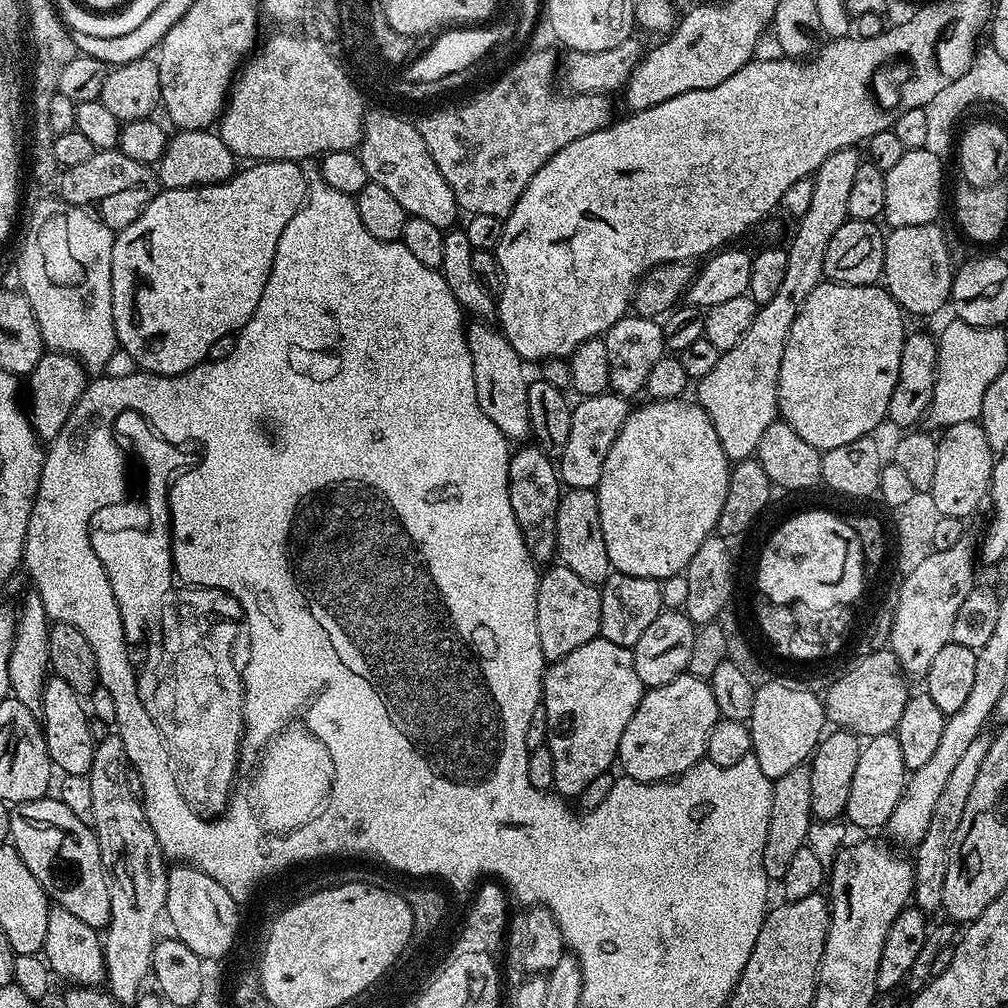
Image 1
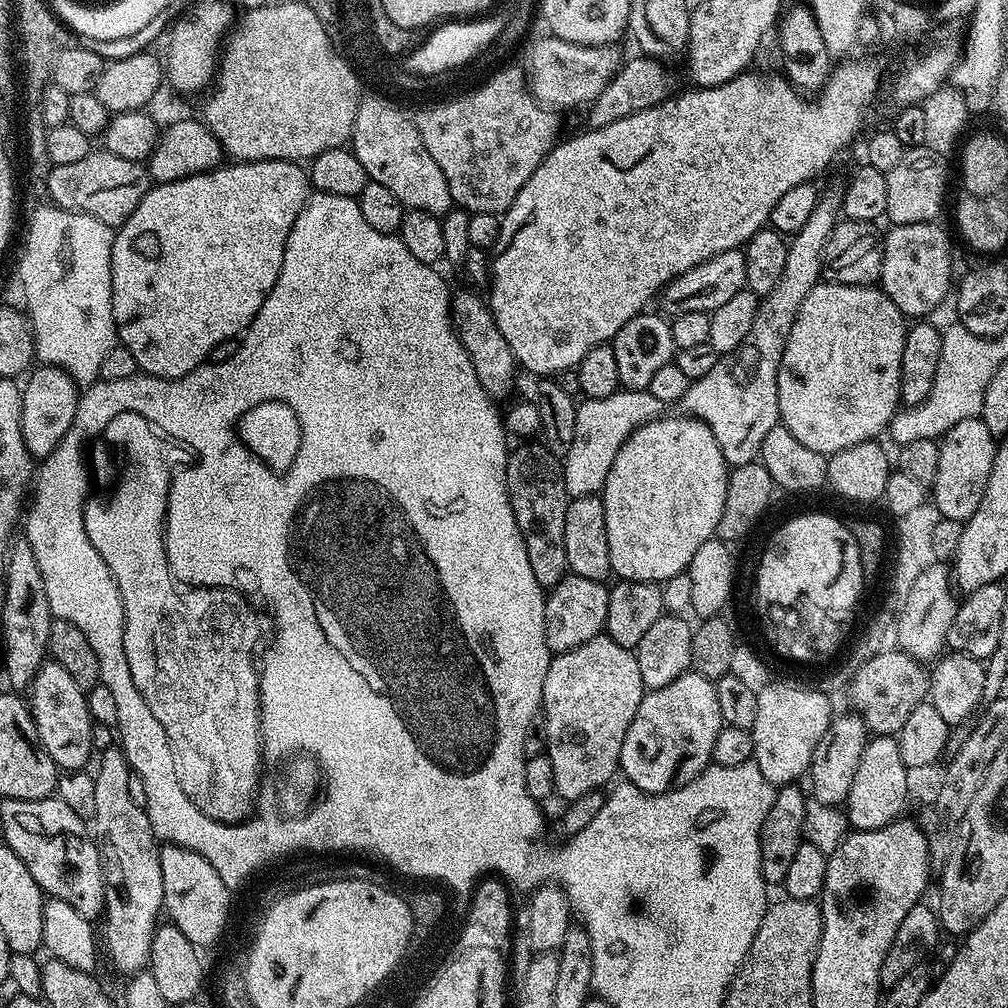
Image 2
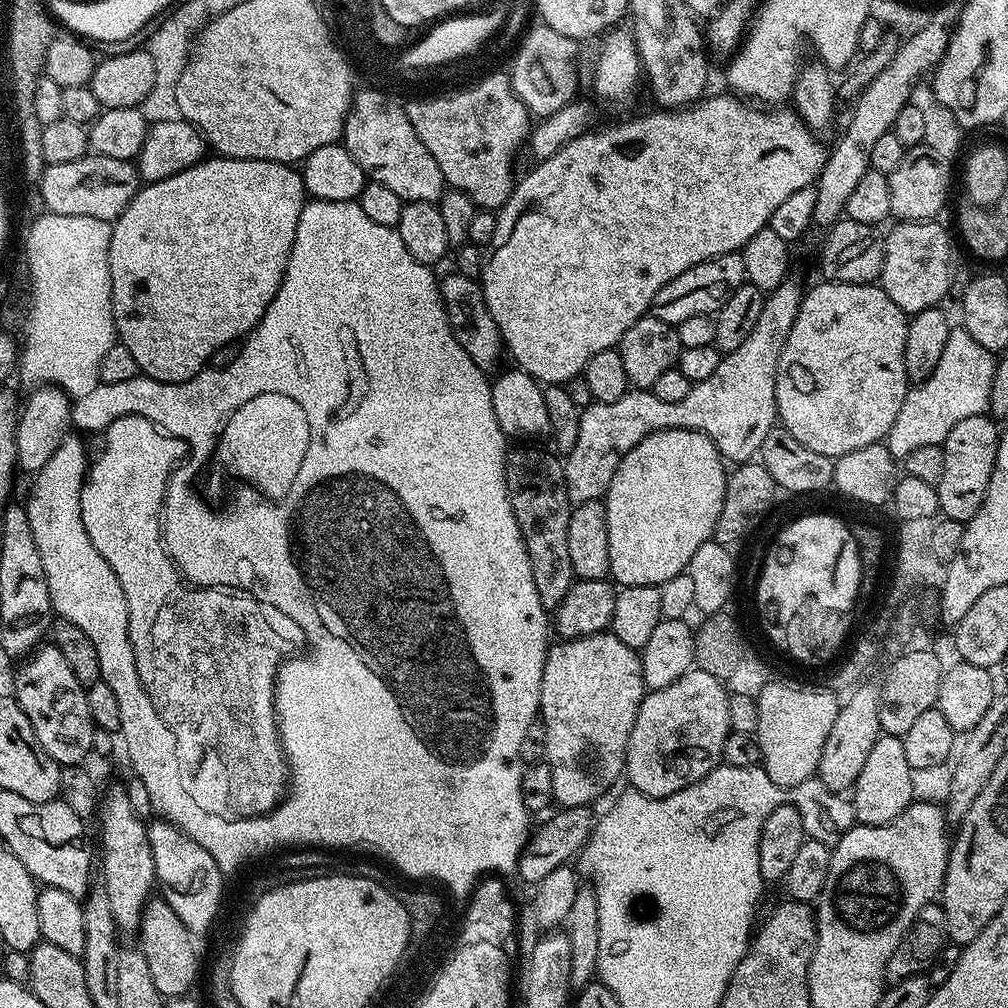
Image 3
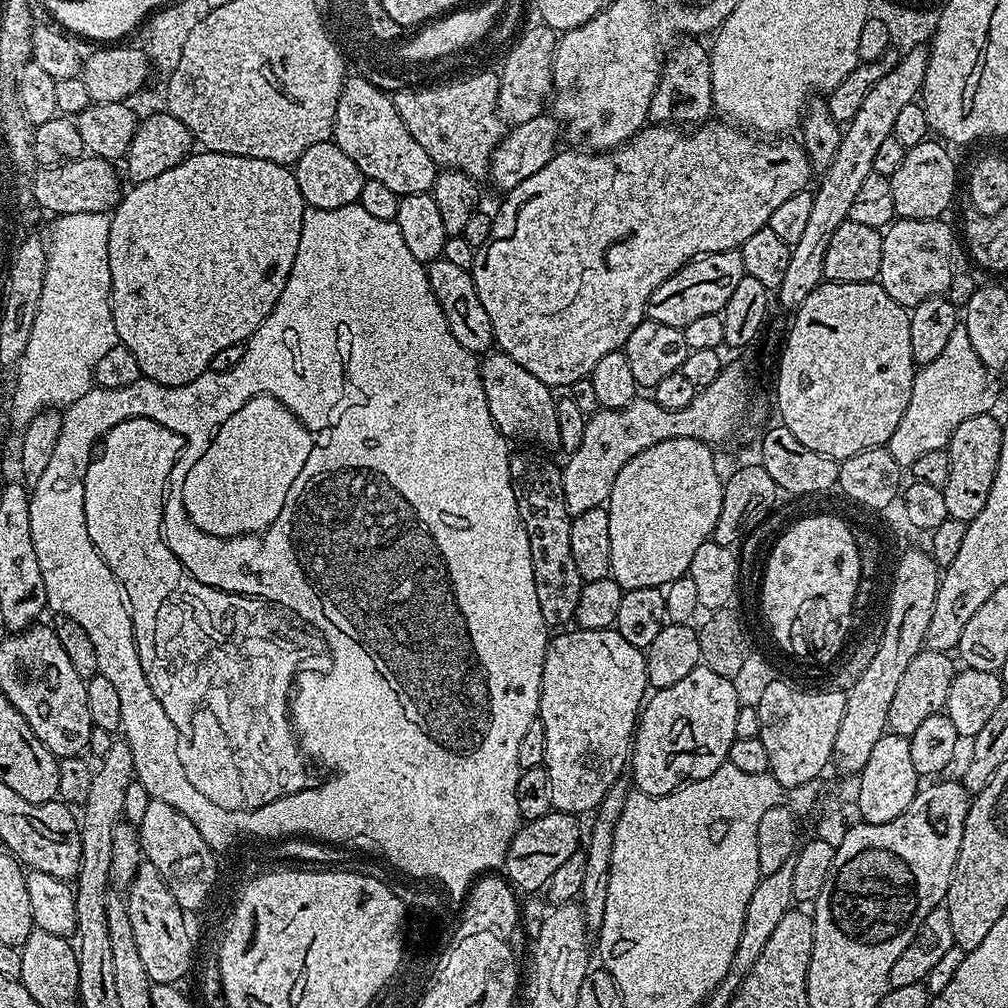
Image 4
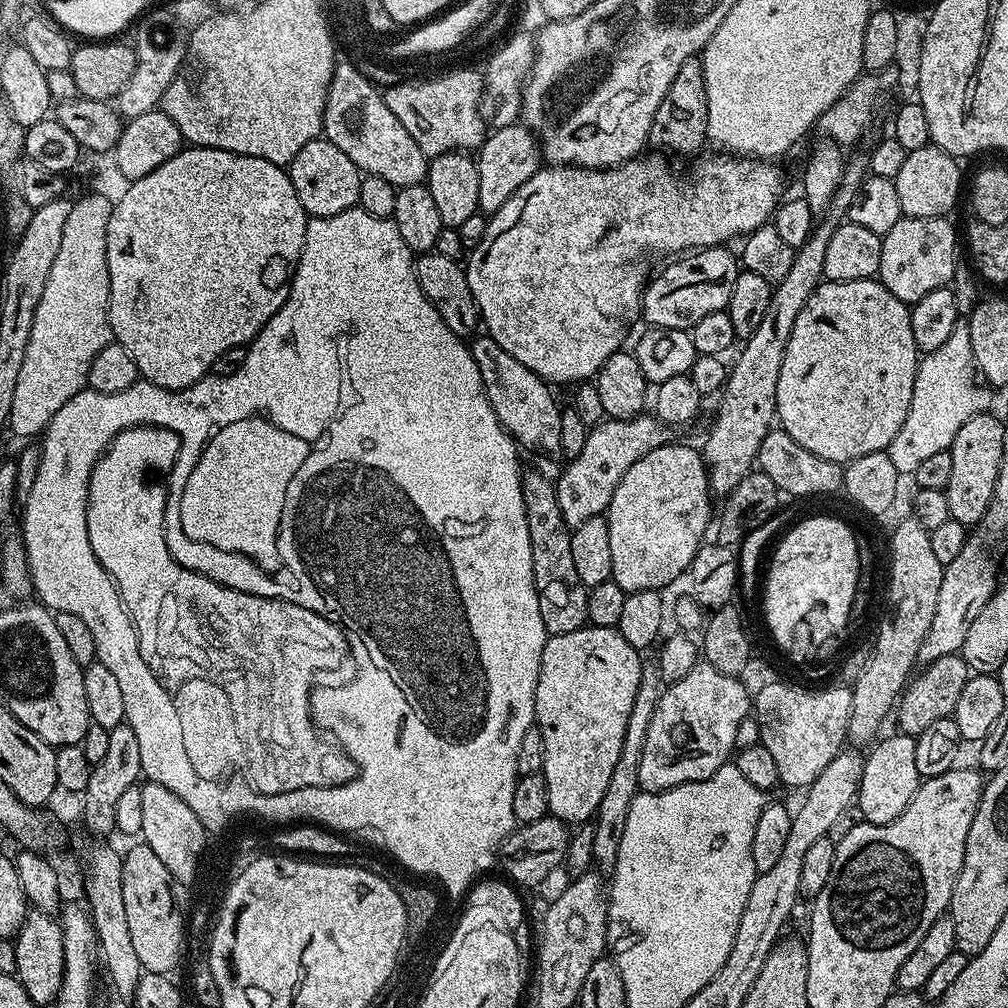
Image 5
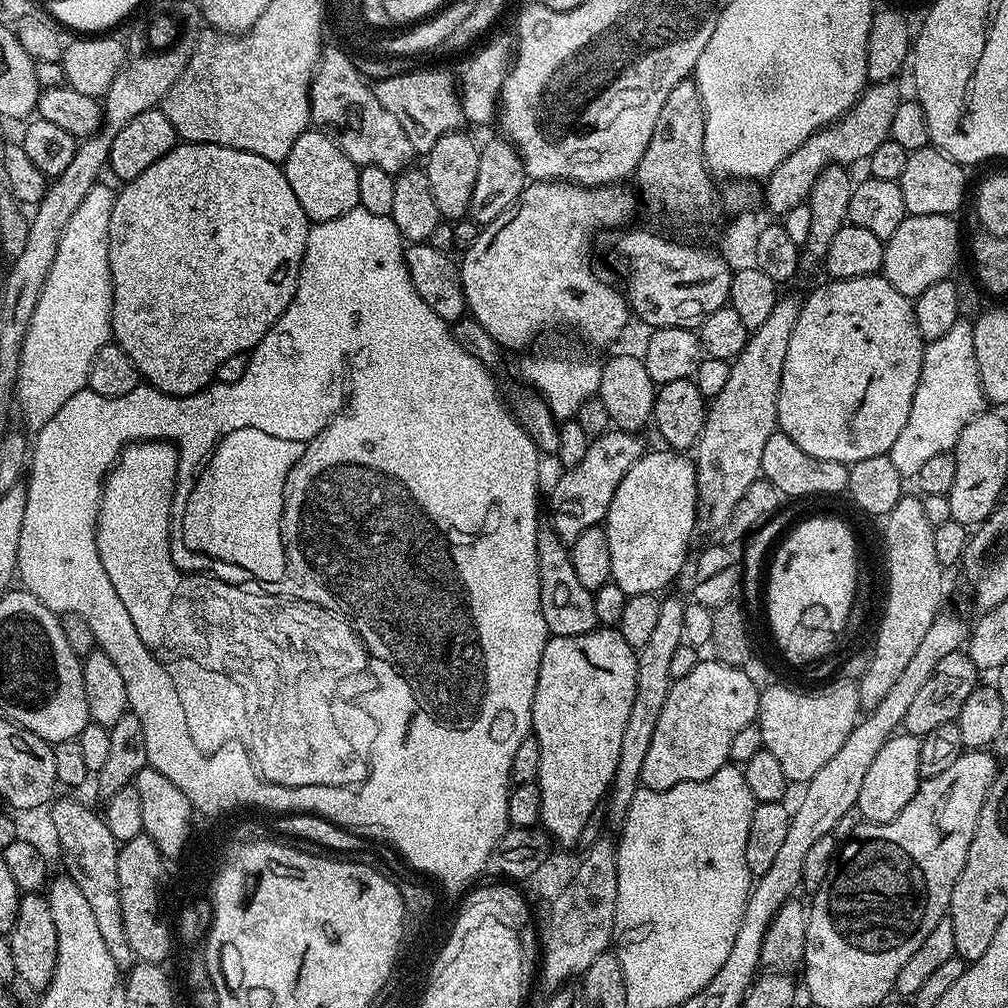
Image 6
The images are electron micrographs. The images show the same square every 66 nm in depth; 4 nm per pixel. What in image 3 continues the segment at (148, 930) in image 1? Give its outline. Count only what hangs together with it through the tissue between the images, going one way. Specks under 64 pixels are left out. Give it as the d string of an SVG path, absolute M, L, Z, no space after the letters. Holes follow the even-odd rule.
M123 783L110 785L108 792L106 788L98 816L101 817L98 862L104 866L102 886L106 890L106 898L110 898L110 914L114 914L114 922L121 933L135 933L144 917L144 905L153 895L156 884L148 824L134 814L134 806L130 806L130 794Z

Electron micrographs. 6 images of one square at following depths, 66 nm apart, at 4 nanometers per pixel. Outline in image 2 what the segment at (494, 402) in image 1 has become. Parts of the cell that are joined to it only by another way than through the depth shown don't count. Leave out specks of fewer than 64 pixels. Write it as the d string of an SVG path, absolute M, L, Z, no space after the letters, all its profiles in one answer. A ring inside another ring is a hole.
M468 286L463 287L451 293L450 310L456 339L462 342L465 354L474 362L474 374L478 374L478 382L482 382L493 401L501 402L500 400L511 394L512 387L516 384L518 365L510 350L510 342L502 338L502 330L498 330L494 322L489 301L485 297L483 300L479 291Z

